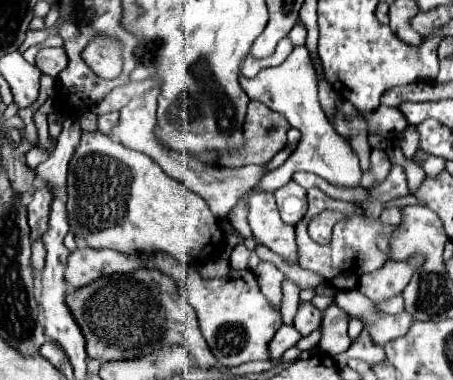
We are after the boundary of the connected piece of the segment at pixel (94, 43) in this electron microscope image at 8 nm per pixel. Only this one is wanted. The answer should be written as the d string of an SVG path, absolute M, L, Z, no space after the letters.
M97 33L89 41L81 57L101 79L117 79L123 71L123 45L117 37Z

